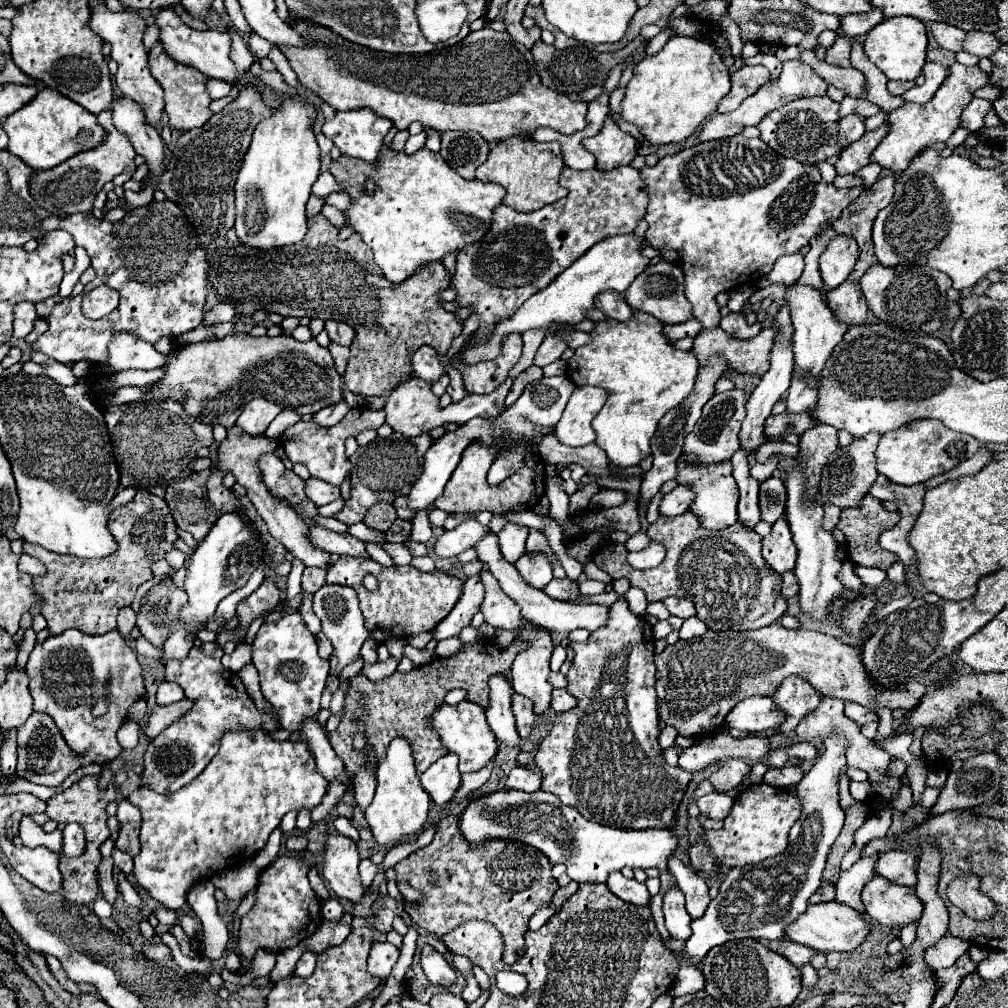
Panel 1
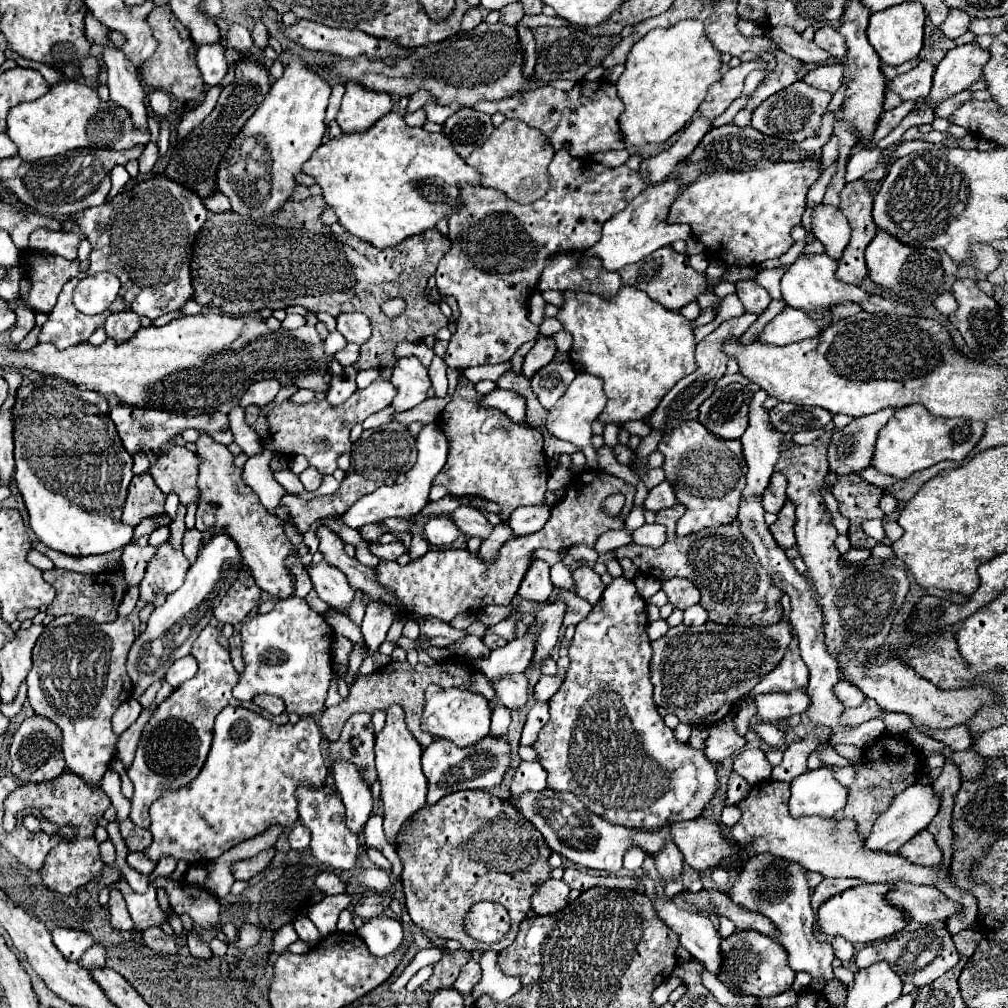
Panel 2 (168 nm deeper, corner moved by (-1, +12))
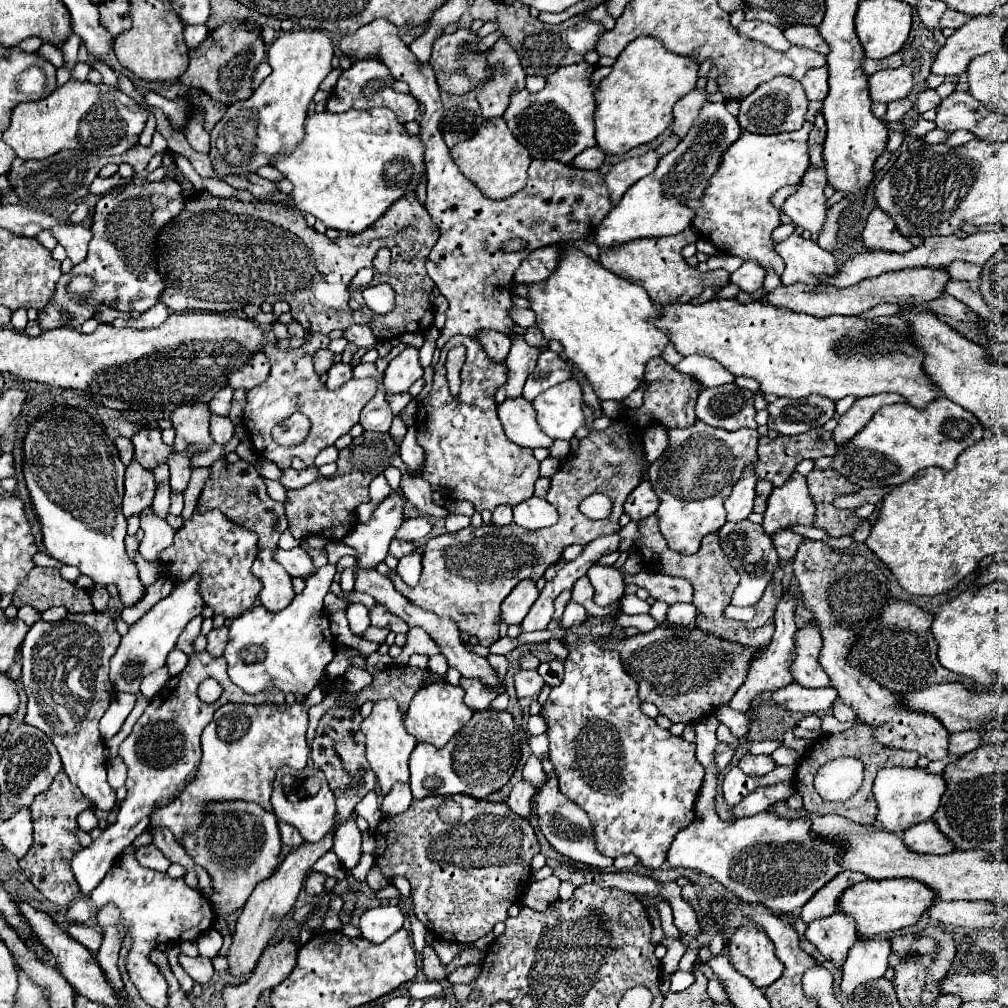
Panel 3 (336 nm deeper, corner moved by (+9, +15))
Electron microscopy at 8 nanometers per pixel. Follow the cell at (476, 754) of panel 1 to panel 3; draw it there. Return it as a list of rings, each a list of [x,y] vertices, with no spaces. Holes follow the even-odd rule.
[[[447,681],[423,685],[409,703],[405,713],[407,733],[417,739],[417,743],[431,743],[435,747],[443,747],[473,715],[473,711],[463,703],[463,689],[459,685],[451,685]]]

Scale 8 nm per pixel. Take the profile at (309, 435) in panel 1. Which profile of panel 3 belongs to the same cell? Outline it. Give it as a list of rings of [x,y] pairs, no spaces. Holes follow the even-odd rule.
[[[269,341],[263,351],[267,353],[267,357],[269,357],[269,361],[271,361],[271,373],[269,373],[269,377],[267,377],[267,381],[265,381],[263,385],[257,385],[255,389],[249,389],[249,391],[247,391],[247,405],[245,405],[245,411],[243,411],[243,423],[245,423],[247,431],[249,431],[251,443],[253,443],[255,451],[257,451],[261,457],[273,461],[279,469],[291,467],[291,459],[293,459],[293,457],[299,457],[299,459],[305,461],[307,465],[313,465],[313,461],[315,461],[315,457],[319,455],[321,449],[333,445],[341,435],[349,433],[355,423],[359,423],[359,413],[361,413],[361,409],[367,405],[367,401],[375,395],[375,391],[377,391],[377,381],[375,381],[375,379],[351,379],[349,383],[345,383],[345,385],[341,385],[339,389],[333,389],[333,391],[331,391],[331,389],[327,389],[327,387],[319,381],[319,375],[315,373],[315,367],[313,367],[313,359],[311,359],[311,355],[305,353],[303,349],[281,349],[277,343]],[[297,411],[303,413],[303,415],[307,415],[309,421],[311,421],[311,433],[309,433],[309,437],[307,437],[301,445],[297,445],[297,447],[281,447],[281,445],[277,445],[277,443],[271,439],[271,429],[273,429],[277,423],[281,423],[283,417],[293,415],[293,413],[297,413]]]

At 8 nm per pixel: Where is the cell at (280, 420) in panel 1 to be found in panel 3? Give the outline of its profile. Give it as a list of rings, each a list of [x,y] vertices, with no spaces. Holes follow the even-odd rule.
[[[317,351],[317,353],[313,355],[313,363],[315,363],[315,369],[317,369],[319,375],[333,365],[333,357],[335,357],[333,351]]]

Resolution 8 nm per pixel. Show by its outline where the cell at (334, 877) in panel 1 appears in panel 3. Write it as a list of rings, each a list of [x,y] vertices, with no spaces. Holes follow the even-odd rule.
[[[283,767],[277,771],[275,775],[275,781],[273,781],[273,793],[271,793],[271,805],[273,805],[273,813],[277,815],[277,819],[293,825],[301,837],[309,843],[315,843],[315,841],[321,841],[331,829],[333,829],[333,817],[335,817],[335,797],[327,785],[327,779],[323,777],[323,773],[319,769],[305,769],[305,771],[293,771],[289,767]],[[305,773],[313,773],[321,779],[321,789],[317,795],[313,797],[303,797],[303,799],[297,799],[297,801],[289,801],[287,795],[285,795],[285,789],[283,789],[283,775],[305,775]]]

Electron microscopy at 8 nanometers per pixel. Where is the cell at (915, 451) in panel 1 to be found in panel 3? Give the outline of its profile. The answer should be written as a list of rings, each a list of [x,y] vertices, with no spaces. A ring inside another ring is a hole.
[[[937,397],[927,409],[915,409],[909,403],[881,407],[873,419],[833,455],[833,471],[859,487],[897,487],[907,483],[917,471],[939,467],[951,471],[957,457],[983,437],[983,425],[961,405],[947,397]]]

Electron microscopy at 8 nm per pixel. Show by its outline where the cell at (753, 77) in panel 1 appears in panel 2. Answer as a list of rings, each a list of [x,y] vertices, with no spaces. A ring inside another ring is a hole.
[[[749,60],[749,62],[741,62],[739,66],[731,68],[727,74],[723,74],[721,82],[713,84],[699,108],[701,116],[705,118],[717,118],[721,116],[729,104],[741,96],[743,92],[743,84],[745,78],[751,70],[767,70],[767,60]]]

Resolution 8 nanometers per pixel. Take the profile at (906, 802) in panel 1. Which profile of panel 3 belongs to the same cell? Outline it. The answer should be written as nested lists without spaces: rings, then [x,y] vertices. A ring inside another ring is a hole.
[[[885,767],[877,773],[873,783],[873,795],[879,807],[877,821],[883,825],[885,831],[905,831],[915,823],[927,821],[933,817],[933,813],[939,809],[941,797],[945,793],[945,777],[927,773],[921,767]]]

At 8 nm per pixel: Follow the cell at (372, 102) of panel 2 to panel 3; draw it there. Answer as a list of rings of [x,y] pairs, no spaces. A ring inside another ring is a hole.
[[[363,59],[363,61],[355,61],[351,65],[351,69],[343,71],[343,75],[339,77],[329,101],[327,101],[327,111],[331,113],[343,113],[349,109],[373,109],[373,107],[387,107],[395,113],[395,117],[401,123],[407,121],[417,121],[421,117],[421,109],[419,109],[419,101],[415,101],[411,95],[407,93],[397,93],[391,85],[393,85],[393,77],[391,71],[387,69],[387,65],[383,65],[383,61],[375,61],[373,59]]]

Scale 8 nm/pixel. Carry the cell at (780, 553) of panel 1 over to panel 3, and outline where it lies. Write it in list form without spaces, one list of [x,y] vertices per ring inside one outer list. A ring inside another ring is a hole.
[[[791,473],[787,485],[775,487],[767,499],[763,513],[763,529],[773,535],[793,525],[811,525],[815,519],[815,503],[809,495],[805,477]]]

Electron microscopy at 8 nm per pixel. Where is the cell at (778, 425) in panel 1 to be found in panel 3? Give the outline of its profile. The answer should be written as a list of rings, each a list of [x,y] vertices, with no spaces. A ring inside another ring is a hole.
[[[827,397],[777,399],[769,403],[767,427],[781,435],[799,435],[813,427],[823,427],[835,415],[835,403]]]

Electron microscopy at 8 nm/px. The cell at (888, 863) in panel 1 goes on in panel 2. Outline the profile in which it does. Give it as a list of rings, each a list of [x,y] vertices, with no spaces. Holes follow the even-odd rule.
[[[921,830],[919,834],[915,834],[899,850],[899,854],[905,856],[905,860],[909,860],[911,864],[921,864],[921,866],[937,866],[943,856],[935,844],[935,838],[927,830]]]

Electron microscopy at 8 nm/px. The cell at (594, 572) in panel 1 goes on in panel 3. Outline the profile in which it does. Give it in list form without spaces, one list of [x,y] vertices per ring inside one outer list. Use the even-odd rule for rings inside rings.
[[[641,571],[633,577],[625,577],[629,579],[631,583],[637,583],[639,587],[645,587],[653,599],[657,601],[665,601],[669,605],[677,603],[679,599],[691,603],[691,597],[693,597],[693,587],[685,581],[685,579],[679,579],[679,577],[669,577],[669,575],[663,575],[663,573],[651,573],[651,571]]]

